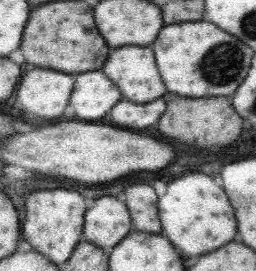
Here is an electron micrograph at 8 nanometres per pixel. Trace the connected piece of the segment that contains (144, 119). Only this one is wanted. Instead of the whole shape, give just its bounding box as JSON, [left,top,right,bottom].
[108,98,166,130]

